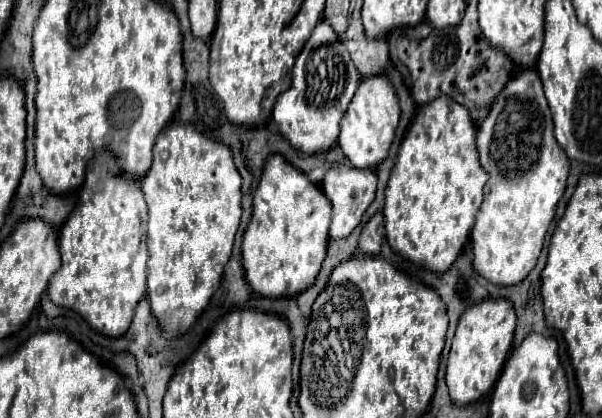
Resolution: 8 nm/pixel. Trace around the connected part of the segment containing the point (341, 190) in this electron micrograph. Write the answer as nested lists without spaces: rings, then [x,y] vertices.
[[[332,166],[326,172],[322,190],[332,202],[332,224],[330,224],[330,238],[344,238],[350,236],[350,232],[360,224],[366,208],[372,204],[376,196],[376,172],[374,170],[356,170],[350,166]]]

